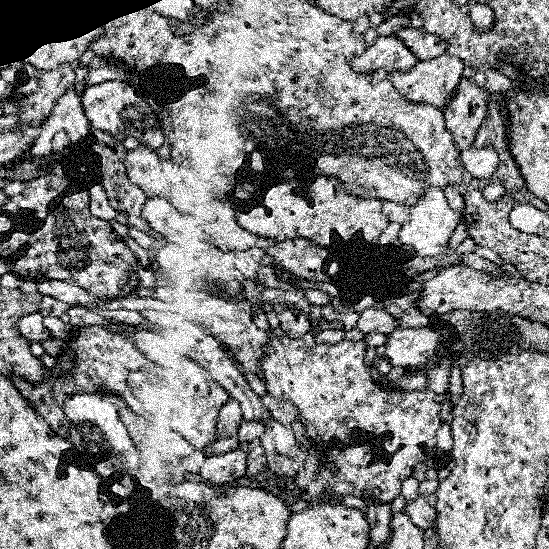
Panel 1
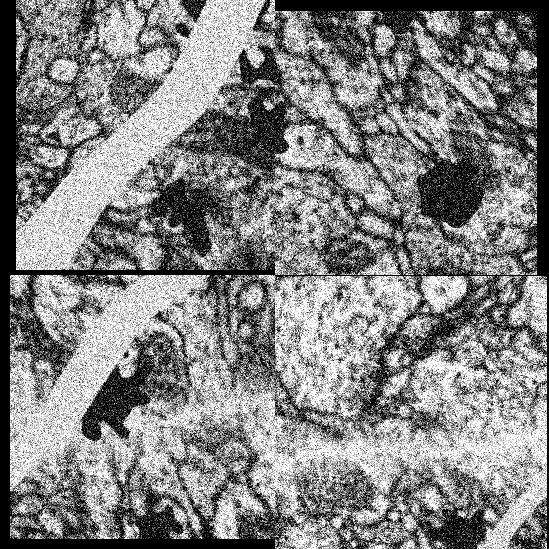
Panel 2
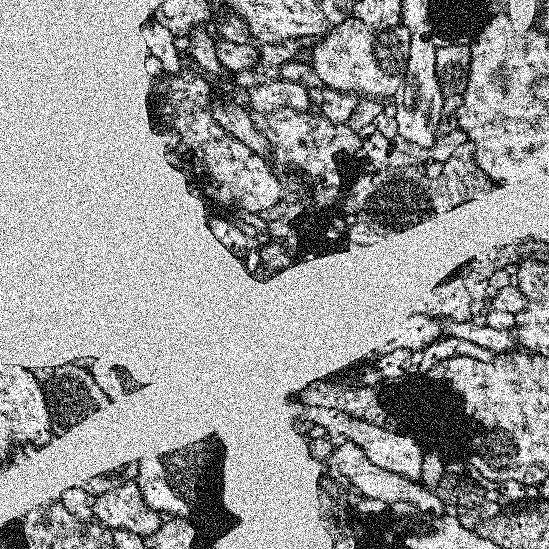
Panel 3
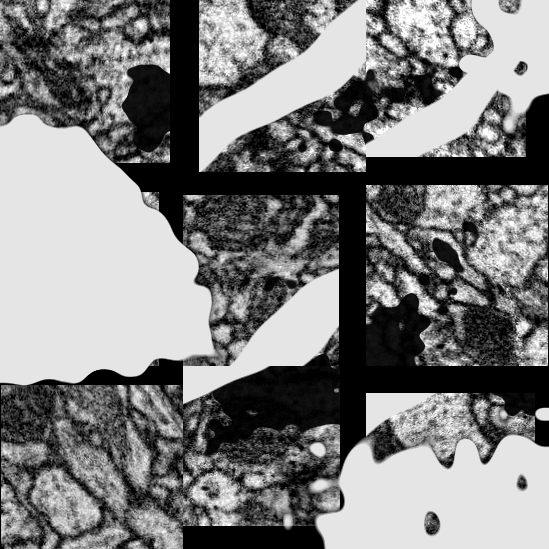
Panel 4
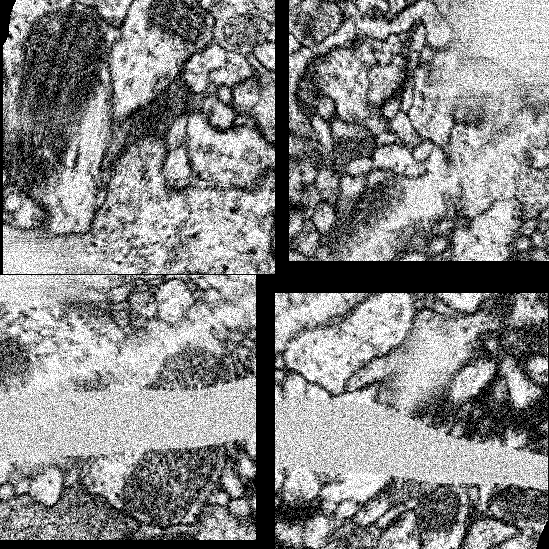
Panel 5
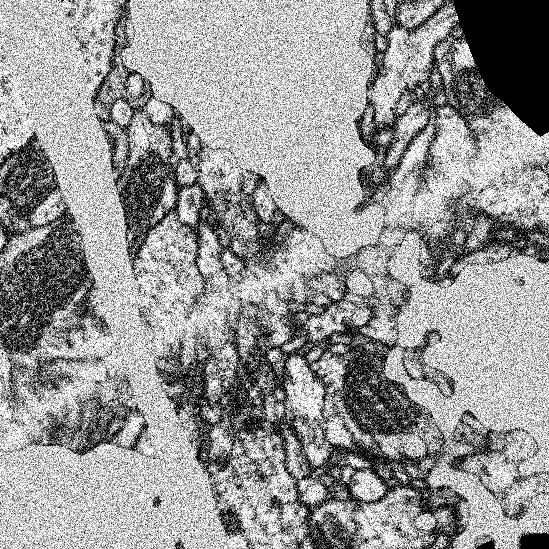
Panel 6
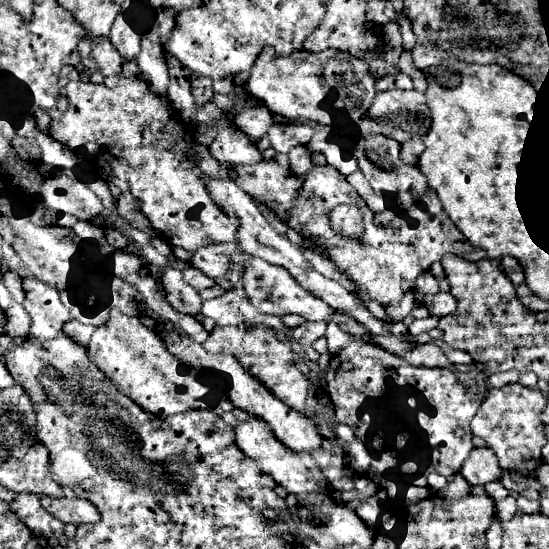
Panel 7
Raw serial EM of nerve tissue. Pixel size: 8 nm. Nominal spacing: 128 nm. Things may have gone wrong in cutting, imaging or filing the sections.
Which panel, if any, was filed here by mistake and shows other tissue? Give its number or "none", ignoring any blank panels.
none

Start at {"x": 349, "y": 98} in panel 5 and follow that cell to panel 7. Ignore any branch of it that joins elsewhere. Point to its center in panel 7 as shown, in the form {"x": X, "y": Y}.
{"x": 347, "y": 221}

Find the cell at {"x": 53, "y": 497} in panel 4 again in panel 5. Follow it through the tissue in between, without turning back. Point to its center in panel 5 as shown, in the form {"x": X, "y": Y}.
{"x": 30, "y": 336}

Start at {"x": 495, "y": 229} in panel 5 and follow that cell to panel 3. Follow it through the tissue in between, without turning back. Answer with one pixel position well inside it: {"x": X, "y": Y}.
{"x": 388, "y": 488}

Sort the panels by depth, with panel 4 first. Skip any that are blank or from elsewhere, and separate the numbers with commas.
4, 6, 3, 7, 1, 2, 5

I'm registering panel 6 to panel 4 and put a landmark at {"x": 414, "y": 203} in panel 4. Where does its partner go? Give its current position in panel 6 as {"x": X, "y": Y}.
{"x": 471, "y": 110}

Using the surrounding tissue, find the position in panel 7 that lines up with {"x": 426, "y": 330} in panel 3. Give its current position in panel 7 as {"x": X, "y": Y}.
{"x": 340, "y": 317}

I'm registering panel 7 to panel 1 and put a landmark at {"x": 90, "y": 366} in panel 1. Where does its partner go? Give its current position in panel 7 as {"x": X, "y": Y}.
{"x": 398, "y": 257}

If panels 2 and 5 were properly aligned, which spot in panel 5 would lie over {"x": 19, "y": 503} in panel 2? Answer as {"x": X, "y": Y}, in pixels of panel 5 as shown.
{"x": 303, "y": 250}

